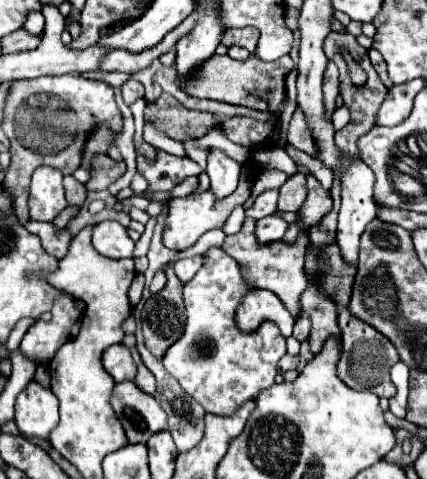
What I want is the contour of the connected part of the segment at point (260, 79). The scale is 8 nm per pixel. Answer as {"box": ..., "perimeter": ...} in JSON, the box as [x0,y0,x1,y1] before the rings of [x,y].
{"box":[179,54,293,112],"perimeter":[[[253,54],[245,62],[231,60],[229,56],[213,56],[209,62],[205,62],[203,70],[199,70],[189,82],[181,82],[179,86],[195,98],[211,98],[211,100],[221,100],[229,104],[241,104],[249,106],[261,112],[277,112],[283,96],[285,96],[285,76],[293,68],[291,56],[283,56],[275,62],[263,62],[257,60]]]}

